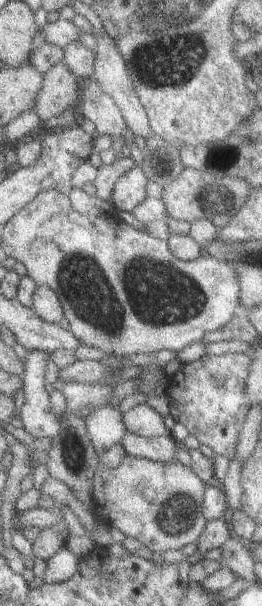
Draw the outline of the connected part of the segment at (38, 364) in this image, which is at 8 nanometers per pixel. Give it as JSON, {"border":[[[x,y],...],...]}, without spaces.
{"border":[[[29,350],[23,362],[20,375],[20,392],[23,405],[20,407],[19,420],[22,429],[34,438],[51,439],[59,431],[59,422],[51,413],[49,395],[45,392],[44,372],[48,354],[41,350]]]}

